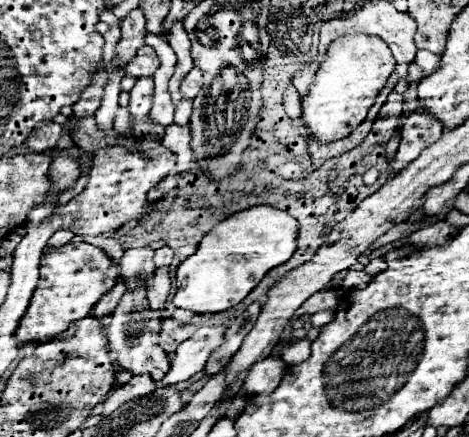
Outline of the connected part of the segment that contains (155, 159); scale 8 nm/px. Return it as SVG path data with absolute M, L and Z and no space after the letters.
M139 140L139 144L149 158L131 154L127 148L121 148L121 146L101 150L95 156L93 168L89 172L87 188L79 196L75 196L71 202L67 202L59 208L61 218L63 218L63 228L71 226L75 234L97 236L103 232L117 230L125 224L137 224L145 216L151 214L151 206L147 202L147 192L169 174L169 170L177 162L177 156L171 150L167 150L161 142Z

